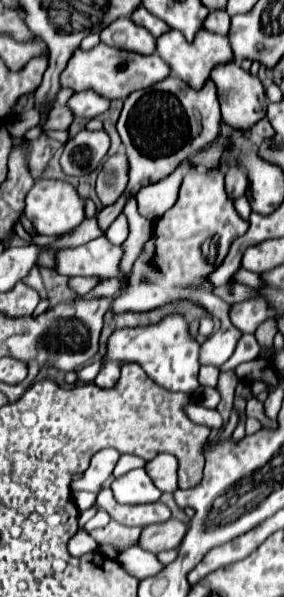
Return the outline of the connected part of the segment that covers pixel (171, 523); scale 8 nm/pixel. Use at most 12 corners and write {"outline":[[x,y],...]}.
{"outline":[[175,518],[145,526],[139,548],[173,550],[187,526]]}

